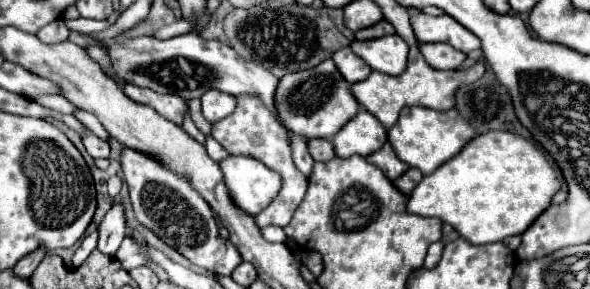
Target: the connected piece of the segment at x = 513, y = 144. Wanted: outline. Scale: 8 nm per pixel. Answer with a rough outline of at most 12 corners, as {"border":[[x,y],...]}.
{"border":[[499,130],[425,176],[407,212],[471,244],[527,226],[559,178]]}

